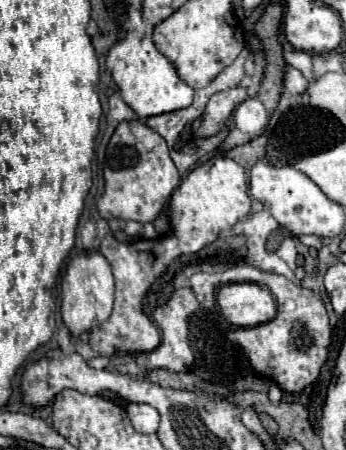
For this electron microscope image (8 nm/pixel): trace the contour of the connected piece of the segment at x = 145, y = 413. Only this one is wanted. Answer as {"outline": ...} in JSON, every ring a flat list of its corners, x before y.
{"outline":[[129,404,127,406,129,420,133,428,141,434,155,434,159,426,159,412,147,404]]}

